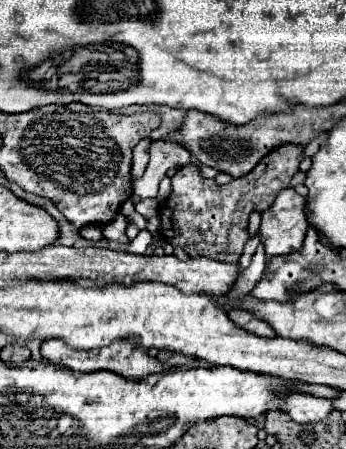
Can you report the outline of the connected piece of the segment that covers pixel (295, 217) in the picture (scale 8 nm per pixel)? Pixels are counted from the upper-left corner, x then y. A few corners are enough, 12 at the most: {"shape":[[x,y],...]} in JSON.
{"shape":[[282,189],[262,213],[266,257],[298,251],[306,199]]}

